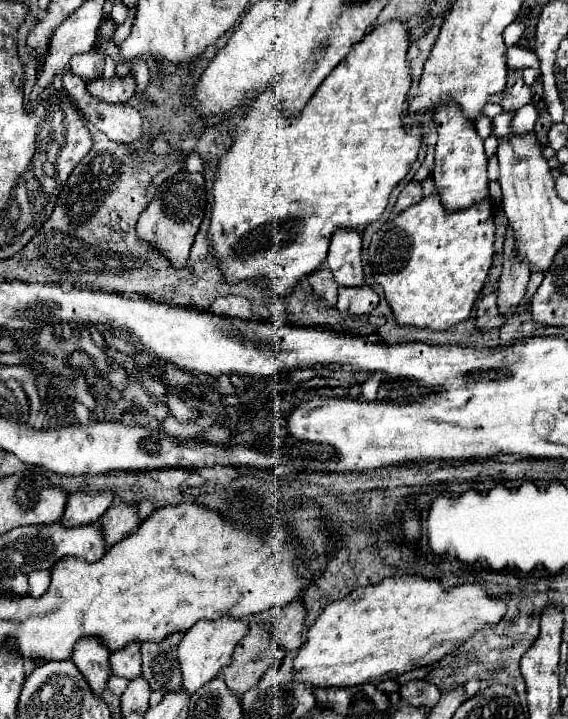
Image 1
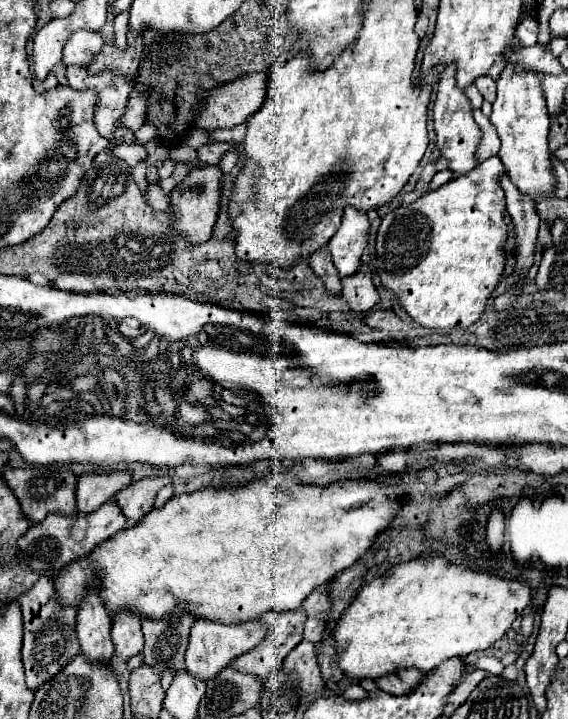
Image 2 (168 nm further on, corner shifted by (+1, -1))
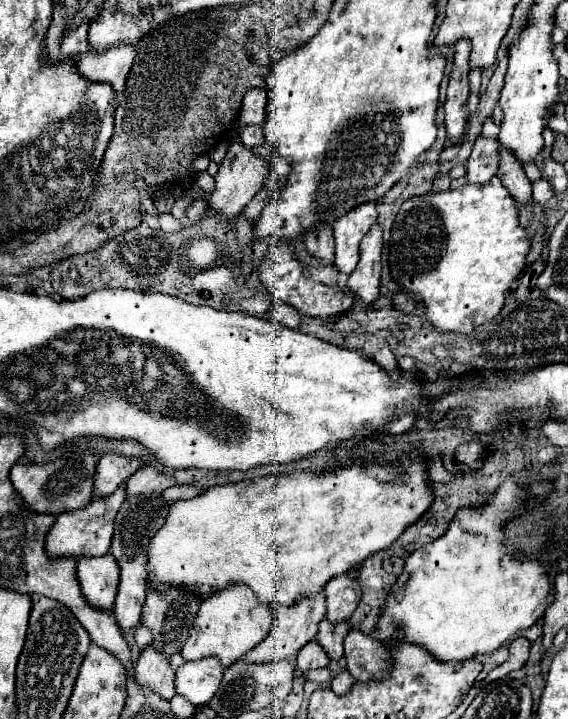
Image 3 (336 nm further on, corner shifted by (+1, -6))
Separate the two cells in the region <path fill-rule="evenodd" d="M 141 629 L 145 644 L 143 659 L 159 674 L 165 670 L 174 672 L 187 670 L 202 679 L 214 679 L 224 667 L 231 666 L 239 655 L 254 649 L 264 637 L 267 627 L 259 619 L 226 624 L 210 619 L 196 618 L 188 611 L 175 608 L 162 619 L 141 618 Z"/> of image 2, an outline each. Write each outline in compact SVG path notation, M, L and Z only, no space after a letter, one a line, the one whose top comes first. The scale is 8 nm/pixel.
M175 608L162 619L141 618L145 644L143 659L159 674L165 670L185 670L185 651L189 633L197 618L188 611Z
M197 618L189 633L188 647L185 651L185 670L202 679L214 679L224 667L231 666L239 655L254 649L264 637L267 627L259 619L226 624L210 619Z

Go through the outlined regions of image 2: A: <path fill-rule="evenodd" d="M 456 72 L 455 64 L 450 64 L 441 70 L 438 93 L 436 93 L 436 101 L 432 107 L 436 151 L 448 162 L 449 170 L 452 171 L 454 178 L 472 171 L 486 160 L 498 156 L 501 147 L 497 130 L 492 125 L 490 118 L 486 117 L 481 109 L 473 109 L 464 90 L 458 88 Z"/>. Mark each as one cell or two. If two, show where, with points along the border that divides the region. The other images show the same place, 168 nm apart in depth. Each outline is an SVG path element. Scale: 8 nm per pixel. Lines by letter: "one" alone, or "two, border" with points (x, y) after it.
A: two, border (473, 109), (472, 117), (480, 132), (473, 155), (474, 161), (477, 164)

